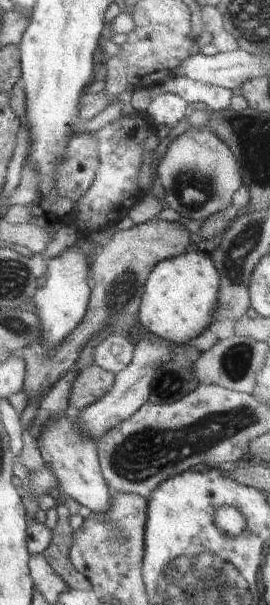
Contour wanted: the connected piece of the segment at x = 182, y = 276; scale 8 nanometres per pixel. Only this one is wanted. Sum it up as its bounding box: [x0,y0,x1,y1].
[139,248,220,344]

